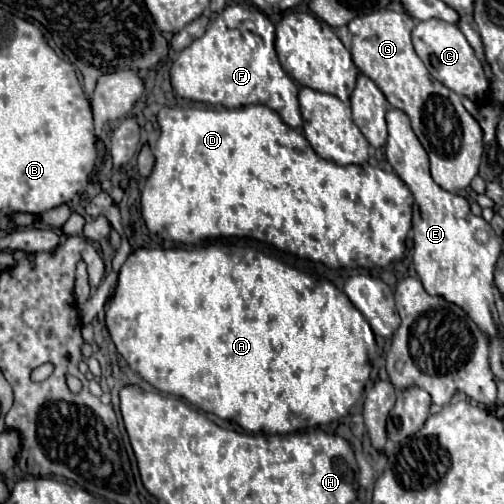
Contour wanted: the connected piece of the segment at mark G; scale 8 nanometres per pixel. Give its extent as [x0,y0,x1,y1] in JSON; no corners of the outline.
[347,9,483,193]

